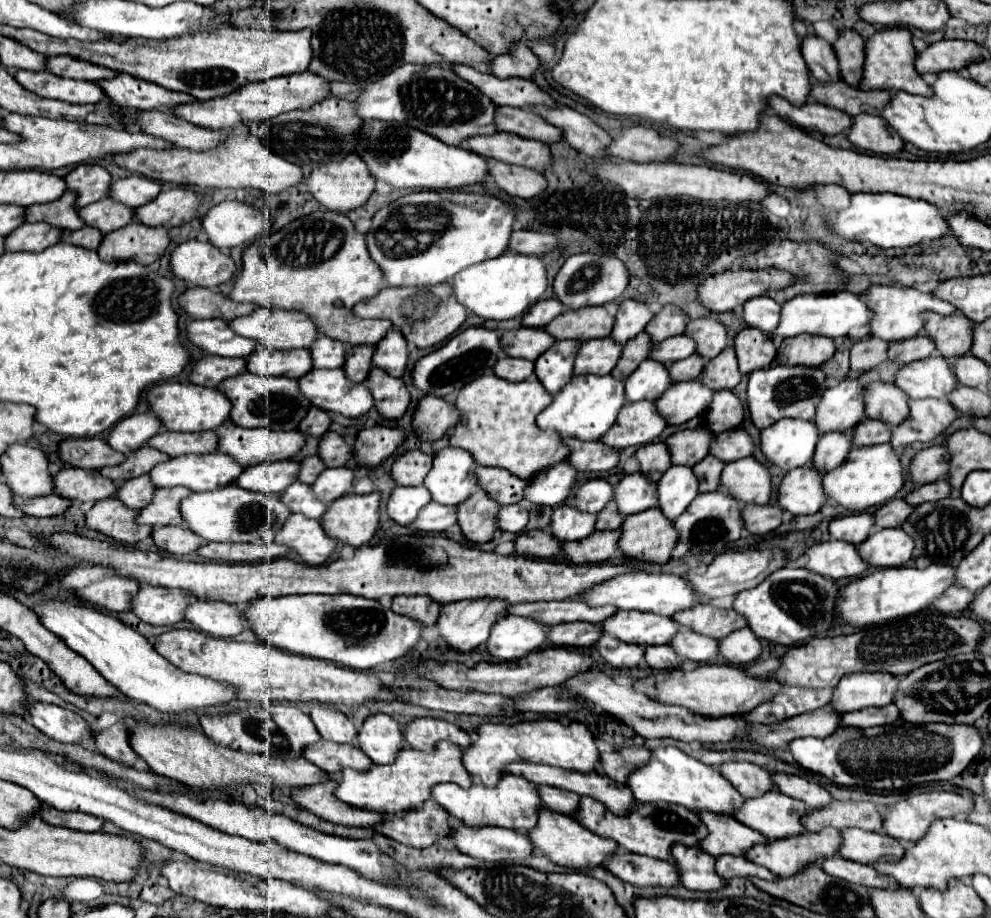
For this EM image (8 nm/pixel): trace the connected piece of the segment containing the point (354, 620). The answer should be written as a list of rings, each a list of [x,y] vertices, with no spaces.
[[[305,594],[283,598],[261,598],[245,608],[251,630],[267,644],[309,658],[329,660],[353,670],[371,670],[389,660],[405,658],[421,640],[423,626],[383,608],[377,600],[351,594]]]

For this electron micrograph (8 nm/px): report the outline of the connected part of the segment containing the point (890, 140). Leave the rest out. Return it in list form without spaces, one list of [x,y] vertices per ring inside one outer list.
[[[873,114],[855,116],[853,126],[847,132],[847,140],[873,154],[893,154],[903,146],[903,140],[887,126],[887,122]]]

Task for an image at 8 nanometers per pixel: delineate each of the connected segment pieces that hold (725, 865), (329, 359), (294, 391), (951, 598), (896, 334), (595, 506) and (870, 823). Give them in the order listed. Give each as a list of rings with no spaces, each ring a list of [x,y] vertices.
[[[723,854],[723,856],[717,856],[717,862],[715,862],[715,872],[721,876],[721,878],[733,878],[733,876],[757,876],[757,878],[765,878],[765,880],[775,880],[775,874],[769,872],[767,868],[763,866],[757,866],[757,864],[751,864],[747,858],[743,856],[731,856],[731,854]]]
[[[323,334],[313,342],[309,352],[313,358],[313,368],[343,368],[345,364],[345,344]]]
[[[241,374],[225,380],[219,388],[227,392],[227,398],[233,404],[233,410],[229,416],[231,422],[235,422],[241,428],[265,426],[273,430],[297,430],[303,416],[307,416],[307,410],[311,408],[311,400],[307,400],[307,396],[299,392],[299,382],[293,378]]]
[[[951,586],[947,588],[947,592],[943,596],[939,596],[933,606],[937,610],[941,610],[943,614],[965,614],[971,600],[975,600],[975,592],[967,590],[967,588],[959,588],[959,586]]]
[[[871,286],[865,292],[865,298],[867,298],[867,306],[875,312],[875,318],[871,322],[873,336],[887,342],[899,342],[899,340],[909,340],[909,338],[919,336],[927,320],[925,312],[935,312],[941,316],[959,312],[953,304],[939,300],[935,294],[925,294],[915,288],[905,288],[905,286]]]
[[[595,478],[579,486],[575,496],[575,506],[583,512],[601,512],[603,506],[613,498],[613,486],[607,480]]]
[[[833,800],[827,808],[807,810],[803,816],[803,828],[807,830],[821,830],[825,826],[841,828],[863,828],[881,832],[881,814],[871,802],[853,802],[853,800]]]

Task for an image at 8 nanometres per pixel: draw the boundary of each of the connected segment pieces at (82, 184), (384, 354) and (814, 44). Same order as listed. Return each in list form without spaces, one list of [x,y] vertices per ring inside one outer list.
[[[79,164],[65,176],[65,182],[69,190],[77,192],[79,208],[107,198],[111,190],[111,174],[97,164]]]
[[[391,328],[379,342],[373,362],[391,376],[403,376],[409,362],[409,346],[397,328]]]
[[[817,34],[803,36],[801,54],[803,54],[807,68],[815,80],[819,80],[819,82],[841,80],[835,52],[825,38],[821,38]]]

